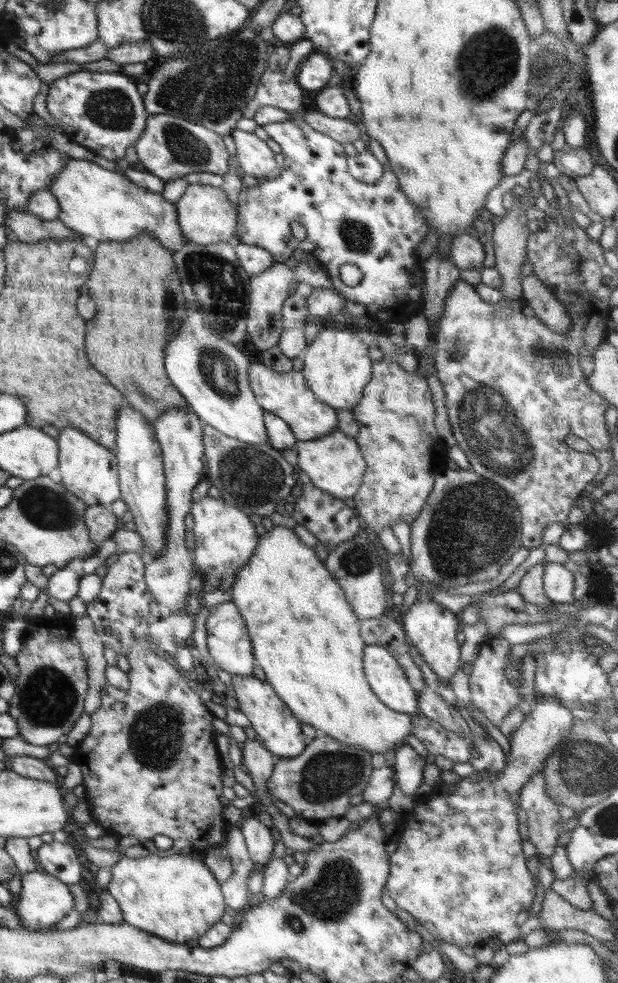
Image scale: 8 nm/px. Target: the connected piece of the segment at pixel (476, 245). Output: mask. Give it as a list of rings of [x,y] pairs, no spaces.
[[[468,233],[456,235],[451,241],[451,261],[459,270],[472,270],[484,264],[483,242]]]

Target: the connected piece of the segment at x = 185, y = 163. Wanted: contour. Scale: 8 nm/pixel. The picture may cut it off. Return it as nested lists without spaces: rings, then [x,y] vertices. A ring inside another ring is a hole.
[[[171,114],[149,115],[147,118],[147,128],[137,144],[134,144],[136,153],[138,153],[138,161],[141,166],[144,166],[146,171],[159,179],[165,184],[172,180],[177,180],[186,177],[192,173],[214,173],[222,177],[228,168],[230,168],[229,153],[225,148],[223,136],[210,130],[201,124],[186,120]]]

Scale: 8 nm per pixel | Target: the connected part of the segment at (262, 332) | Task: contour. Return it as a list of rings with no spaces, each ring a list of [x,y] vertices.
[[[300,261],[293,270],[285,263],[274,262],[264,272],[252,275],[249,281],[249,311],[247,312],[247,334],[257,349],[260,351],[268,350],[277,346],[278,339],[283,333],[282,327],[282,303],[287,298],[288,289],[292,281],[307,283],[313,288],[326,288],[332,290],[331,279],[324,269],[312,269],[308,261]]]

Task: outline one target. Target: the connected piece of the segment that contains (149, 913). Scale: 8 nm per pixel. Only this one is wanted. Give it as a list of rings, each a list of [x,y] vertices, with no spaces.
[[[189,854],[122,857],[109,869],[111,879],[106,890],[118,902],[123,920],[168,942],[184,944],[192,938],[200,938],[213,924],[220,922],[225,913],[221,884],[203,861],[194,859]]]

